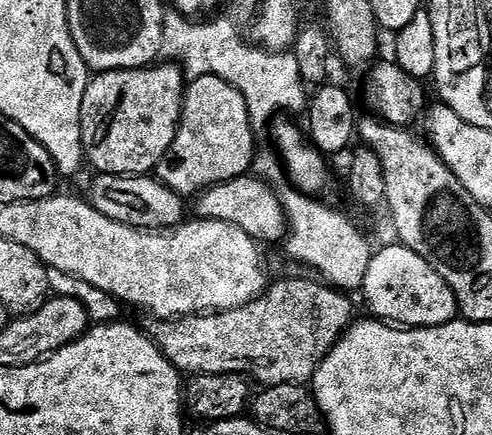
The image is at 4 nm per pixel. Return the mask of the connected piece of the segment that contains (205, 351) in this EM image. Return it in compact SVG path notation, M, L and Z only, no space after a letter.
M295 277L292 281L268 284L255 301L236 309L200 313L198 316L180 317L178 320L151 319L148 325L145 325L145 332L183 375L235 373L255 383L260 381L258 384L263 387L307 385L314 378L317 367L329 355L331 348L353 324L351 301L347 298L350 296L322 280L314 280L306 281L303 277Z

